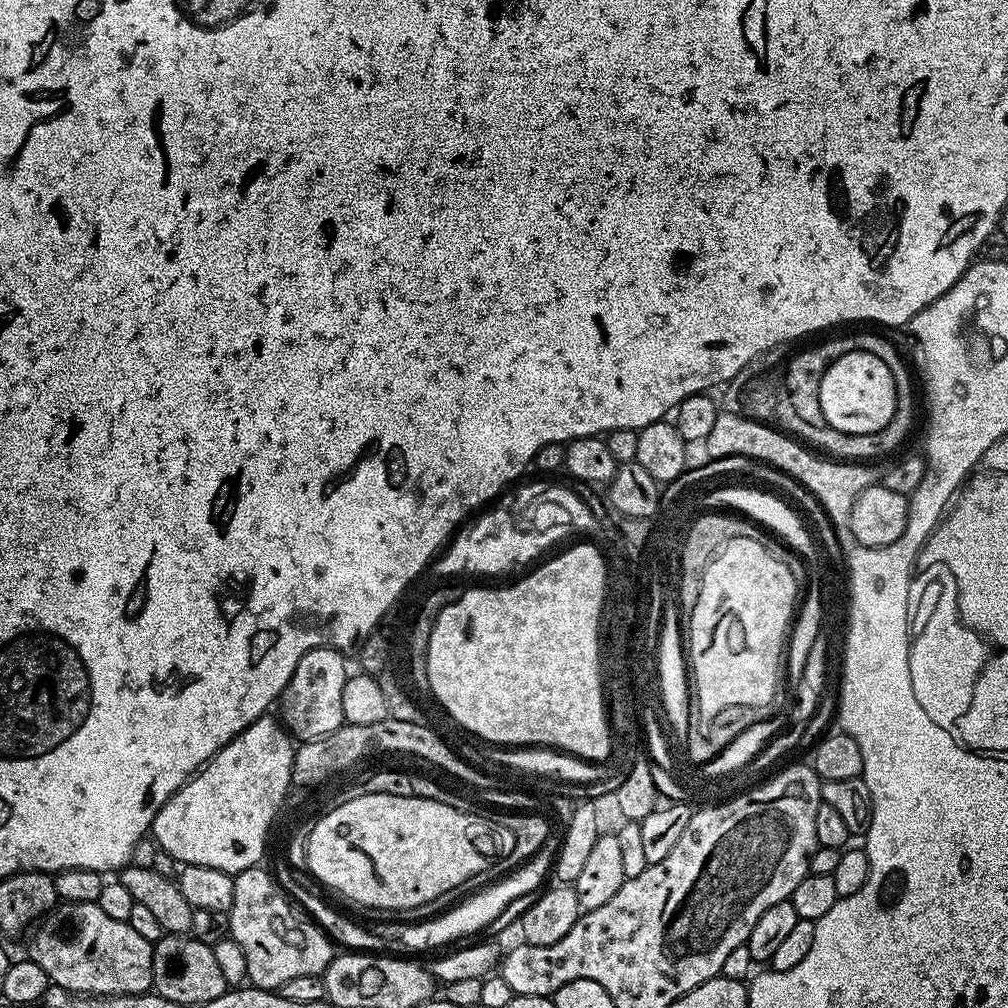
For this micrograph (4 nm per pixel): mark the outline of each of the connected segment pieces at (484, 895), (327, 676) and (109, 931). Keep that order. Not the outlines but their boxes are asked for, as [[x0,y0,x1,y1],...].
[[399,843,557,948],[278,648,350,741],[27,903,153,996]]

